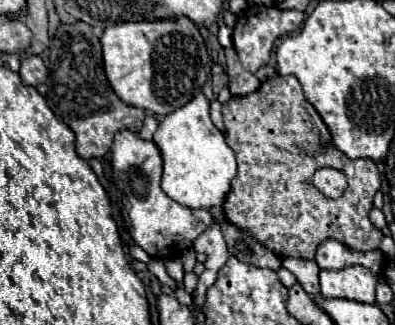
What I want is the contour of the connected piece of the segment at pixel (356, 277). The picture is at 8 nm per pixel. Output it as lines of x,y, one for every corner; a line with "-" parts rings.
346,266
342,270
320,270
320,288
324,298
346,298
374,304
378,278
362,266

